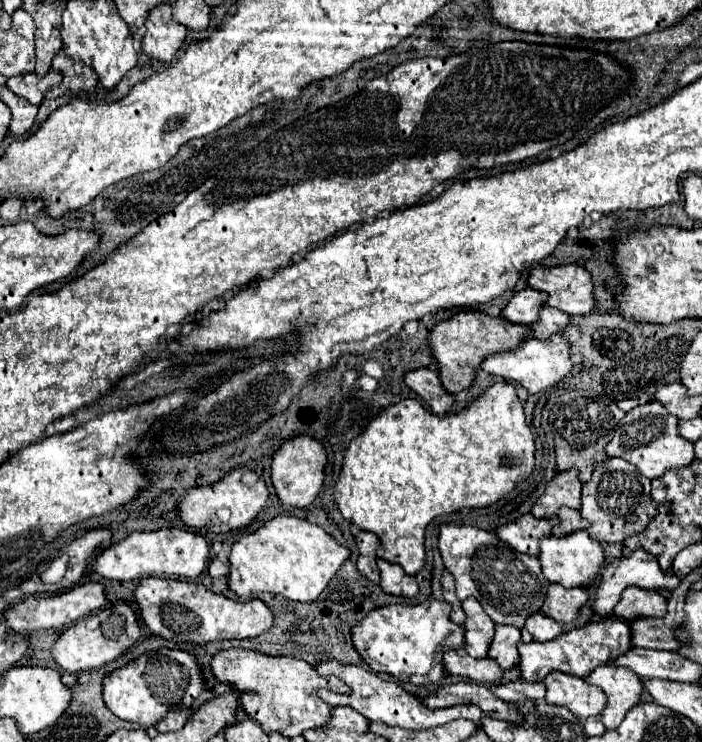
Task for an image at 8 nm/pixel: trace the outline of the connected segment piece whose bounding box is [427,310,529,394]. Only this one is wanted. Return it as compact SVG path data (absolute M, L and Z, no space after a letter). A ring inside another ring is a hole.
M461 310L455 316L451 316L449 320L439 322L431 330L427 344L429 344L433 360L437 362L443 388L449 394L459 394L459 392L467 390L475 380L475 370L479 368L479 364L495 352L515 350L527 338L527 330L529 330L527 326L511 324L503 318L491 318L477 310Z

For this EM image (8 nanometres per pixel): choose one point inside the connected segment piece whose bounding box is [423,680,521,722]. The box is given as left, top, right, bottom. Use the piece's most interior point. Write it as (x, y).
(462, 692)

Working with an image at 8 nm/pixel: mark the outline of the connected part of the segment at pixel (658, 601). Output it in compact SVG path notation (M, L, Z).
M627 588L623 590L621 600L613 608L613 616L621 620L633 622L635 618L645 616L665 616L667 600L655 590L641 590L641 588Z

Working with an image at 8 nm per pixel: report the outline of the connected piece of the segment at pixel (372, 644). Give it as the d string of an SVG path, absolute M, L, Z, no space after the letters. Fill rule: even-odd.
M429 598L421 604L381 606L381 610L373 610L373 614L369 614L369 618L365 618L365 622L359 622L353 628L353 646L375 672L385 672L401 682L407 680L417 686L439 684L441 678L445 676L445 668L441 662L443 648L463 648L465 646L465 640L463 640L465 630L463 630L463 626L453 624L449 620L449 612L451 612L451 606L447 602L435 600L435 598Z

